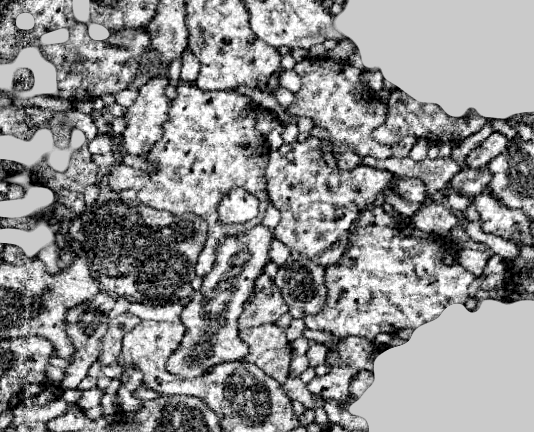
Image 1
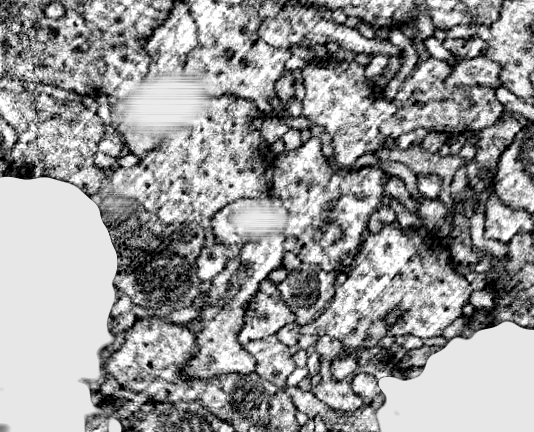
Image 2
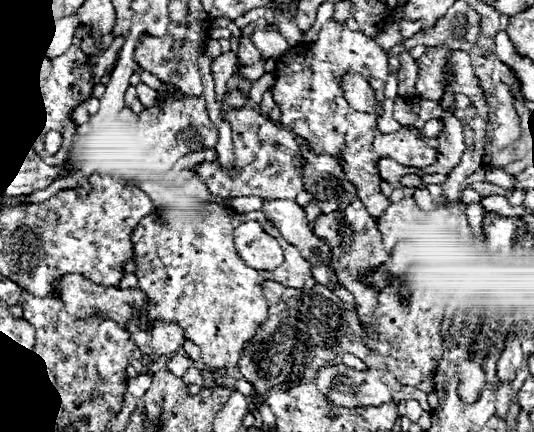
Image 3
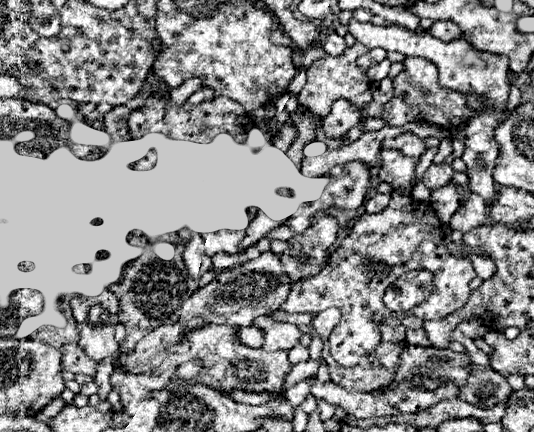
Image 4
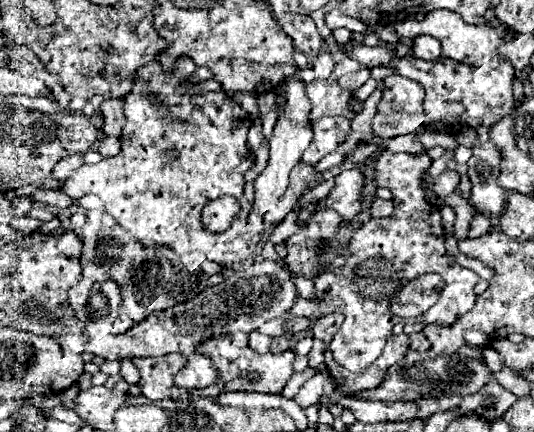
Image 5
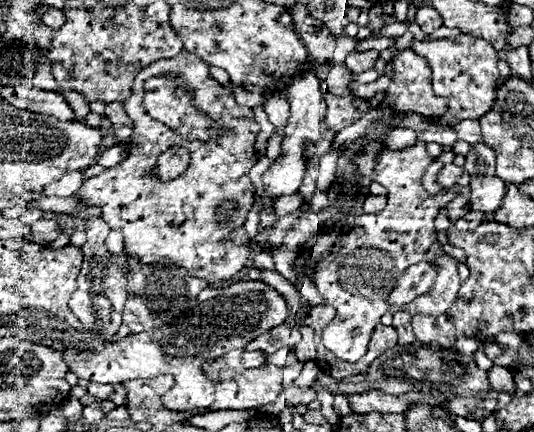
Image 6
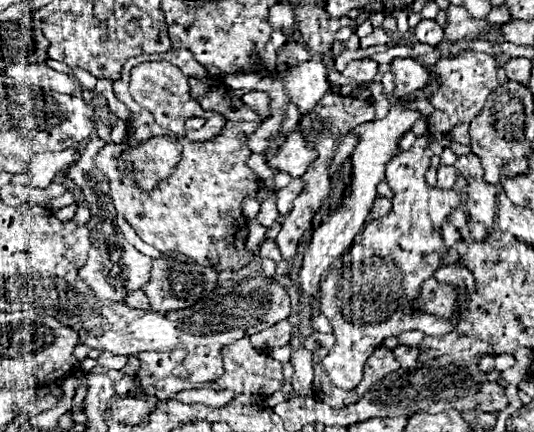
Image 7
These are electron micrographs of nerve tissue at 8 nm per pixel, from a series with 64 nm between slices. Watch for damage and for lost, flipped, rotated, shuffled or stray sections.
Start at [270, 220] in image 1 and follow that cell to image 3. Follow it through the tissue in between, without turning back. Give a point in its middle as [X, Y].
[244, 204]

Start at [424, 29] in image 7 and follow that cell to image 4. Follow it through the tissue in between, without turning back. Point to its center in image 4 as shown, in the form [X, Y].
[446, 31]

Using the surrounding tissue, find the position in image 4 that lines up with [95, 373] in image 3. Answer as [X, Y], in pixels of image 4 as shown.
[85, 71]

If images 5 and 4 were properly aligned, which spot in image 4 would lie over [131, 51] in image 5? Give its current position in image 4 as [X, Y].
[134, 57]

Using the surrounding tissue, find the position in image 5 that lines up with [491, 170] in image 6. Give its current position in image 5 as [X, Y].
[495, 176]

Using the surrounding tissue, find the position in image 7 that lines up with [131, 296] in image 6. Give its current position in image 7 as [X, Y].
[146, 277]

